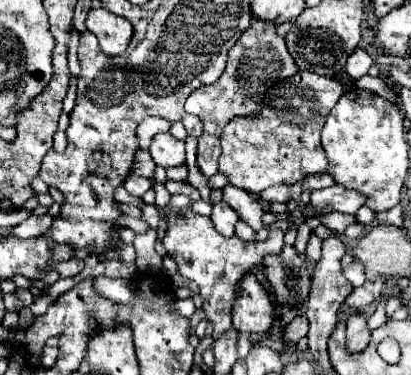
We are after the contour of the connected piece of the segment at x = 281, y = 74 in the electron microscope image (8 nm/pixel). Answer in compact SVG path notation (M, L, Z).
M260 19L252 21L252 25L244 31L244 35L240 35L236 45L230 49L222 77L212 85L204 85L196 89L186 101L186 111L198 115L204 123L204 131L198 137L198 153L196 153L196 163L204 177L210 179L212 175L218 173L222 129L234 117L256 117L266 91L274 83L296 75L296 71L298 67L294 65L294 59L288 55L286 41L278 37L276 25Z

